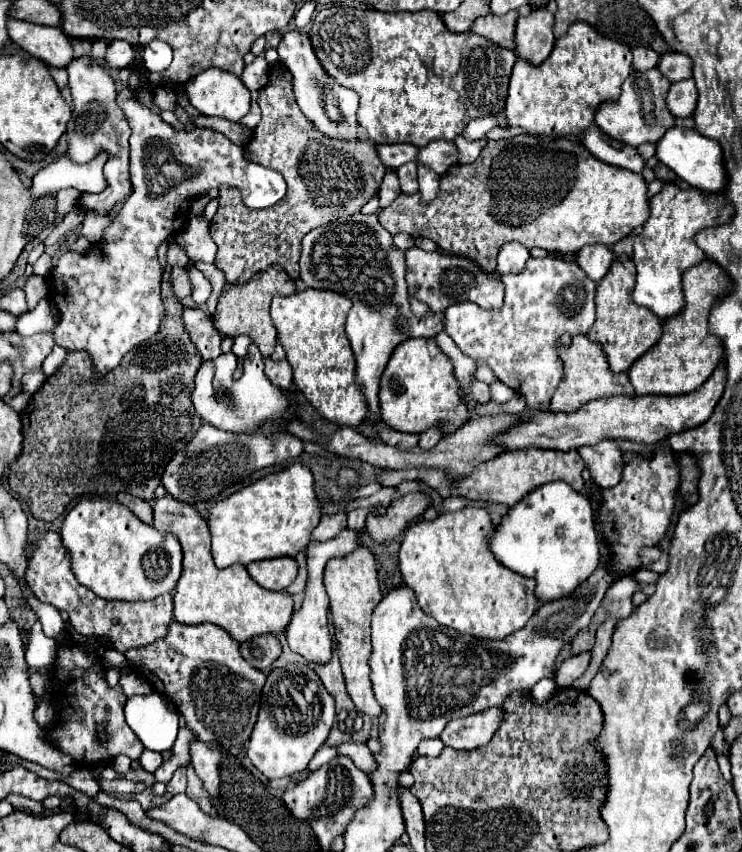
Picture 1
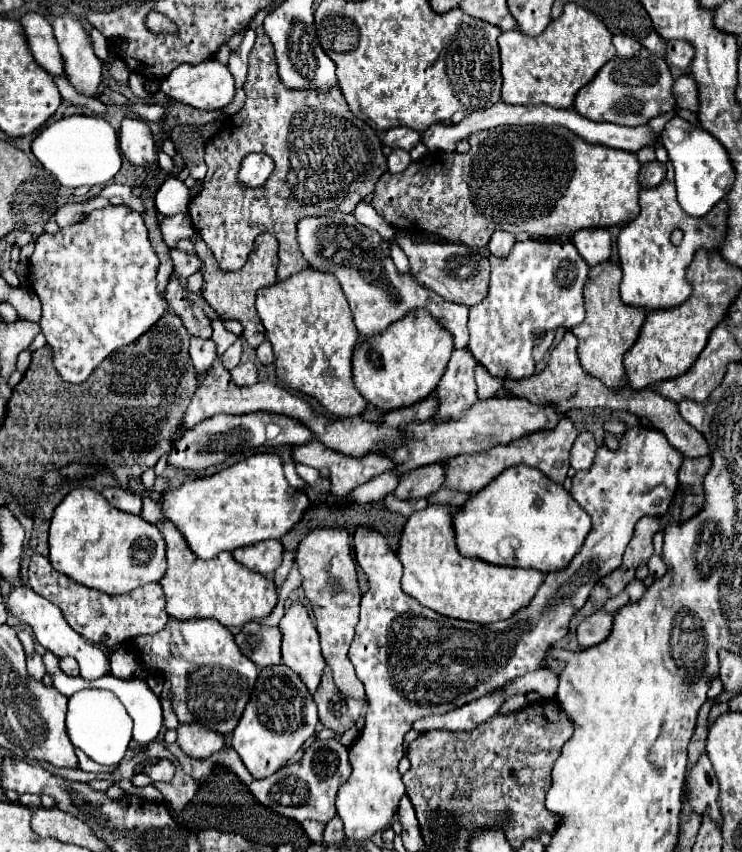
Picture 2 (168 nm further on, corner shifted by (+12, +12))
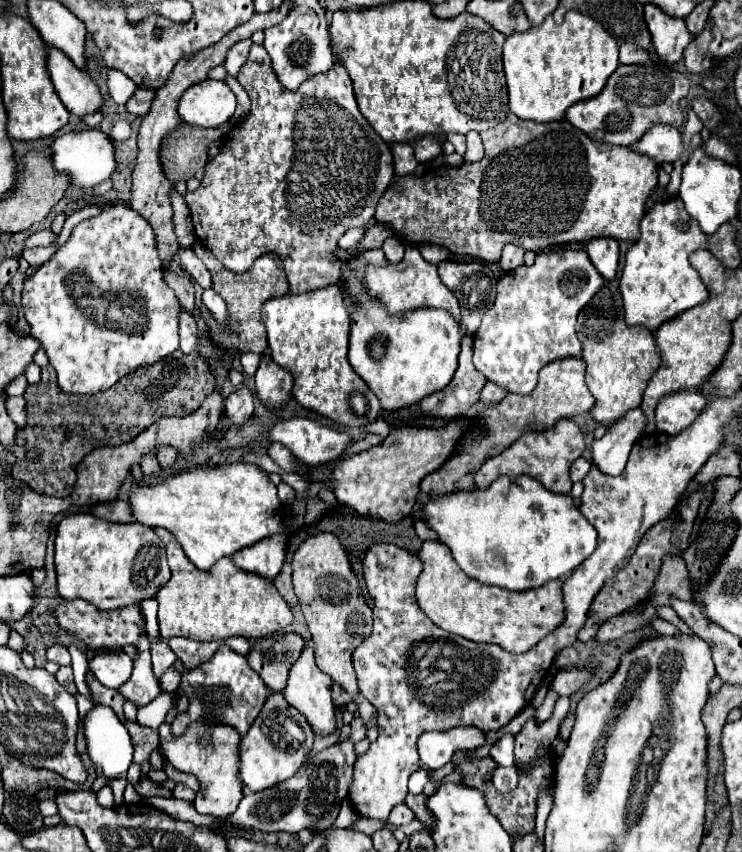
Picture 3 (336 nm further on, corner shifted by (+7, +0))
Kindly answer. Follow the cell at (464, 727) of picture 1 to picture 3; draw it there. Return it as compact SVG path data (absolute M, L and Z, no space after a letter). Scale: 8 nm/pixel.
M558 670L550 688L560 694L560 696L570 696L576 690L580 690L580 686L590 678L590 670Z

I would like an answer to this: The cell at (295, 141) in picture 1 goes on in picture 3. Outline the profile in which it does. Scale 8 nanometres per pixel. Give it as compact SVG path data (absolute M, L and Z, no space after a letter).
M254 44L240 70L238 82L246 88L252 108L238 128L232 128L224 136L220 152L204 166L200 188L184 196L194 232L198 240L212 250L216 260L232 272L248 272L256 258L278 252L292 294L336 284L340 280L340 264L334 256L338 238L346 230L366 226L374 218L378 198L394 180L392 152L360 114L352 92L352 80L348 72L340 68L340 62L326 74L306 80L302 88L292 92L276 80L266 48Z

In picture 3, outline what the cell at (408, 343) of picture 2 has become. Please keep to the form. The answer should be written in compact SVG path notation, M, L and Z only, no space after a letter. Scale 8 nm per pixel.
M372 302L352 310L350 316L352 316L352 330L350 330L348 360L352 358L352 368L376 394L384 410L390 412L412 406L420 402L424 396L440 392L440 388L448 386L448 380L452 380L458 368L456 356L460 354L460 340L462 340L460 324L456 324L456 320L448 316L448 312L422 308L420 312L406 312L404 316L388 316L380 302Z

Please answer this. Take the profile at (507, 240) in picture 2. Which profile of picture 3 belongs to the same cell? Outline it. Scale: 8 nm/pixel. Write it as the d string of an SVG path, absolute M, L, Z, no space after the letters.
M508 244L504 246L502 250L502 258L500 258L500 266L502 270L512 270L516 266L520 266L524 262L524 250L514 246L514 244Z

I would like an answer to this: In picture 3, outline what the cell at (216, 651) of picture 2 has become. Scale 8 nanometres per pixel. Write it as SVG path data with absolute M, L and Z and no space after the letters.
M226 644L220 646L214 656L200 664L198 668L188 670L182 660L174 662L174 668L180 672L180 686L178 690L184 692L190 700L190 706L184 714L178 714L174 722L170 724L174 736L182 736L190 724L204 722L204 724L226 724L232 726L240 736L248 732L252 722L256 720L264 700L268 698L268 686L260 680L256 672L252 672L246 658L234 650L230 650Z

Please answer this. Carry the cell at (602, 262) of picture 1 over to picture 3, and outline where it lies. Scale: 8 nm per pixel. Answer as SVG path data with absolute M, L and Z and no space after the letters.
M590 240L586 252L594 268L606 278L612 280L618 270L618 242L616 240Z

